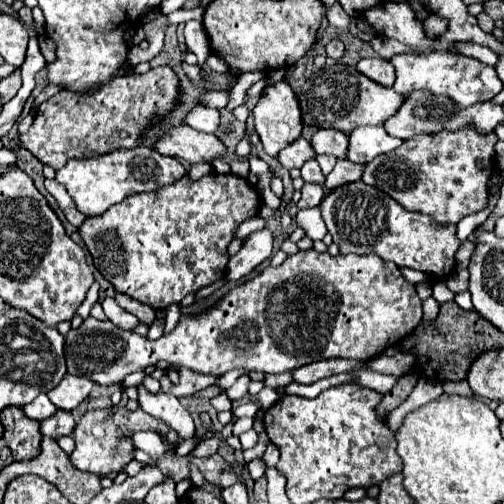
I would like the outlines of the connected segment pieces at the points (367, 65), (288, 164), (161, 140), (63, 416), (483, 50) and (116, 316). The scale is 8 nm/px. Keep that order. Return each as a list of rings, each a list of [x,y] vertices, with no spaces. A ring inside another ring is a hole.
[[[363,58],[363,60],[359,60],[357,70],[381,86],[393,86],[393,82],[395,82],[393,64],[383,58]]]
[[[299,136],[295,142],[285,146],[285,150],[281,150],[281,154],[277,158],[283,164],[283,168],[291,170],[291,168],[301,168],[303,162],[313,156],[315,156],[315,152],[313,152],[311,144],[303,136]]]
[[[173,126],[159,134],[155,146],[159,154],[185,158],[187,162],[211,162],[213,158],[221,158],[225,154],[223,142],[205,132],[197,132],[189,126]]]
[[[57,410],[51,418],[41,422],[41,434],[49,436],[53,440],[57,440],[61,436],[71,436],[73,428],[75,428],[73,416],[71,416],[71,412],[65,412],[65,410]]]
[[[456,42],[455,47],[462,55],[472,57],[487,65],[496,67],[498,55],[491,49],[473,42]]]
[[[105,298],[105,302],[101,302],[101,306],[105,306],[107,318],[109,318],[117,328],[121,328],[121,330],[133,330],[133,328],[139,324],[139,320],[137,320],[133,314],[125,312],[113,298]]]

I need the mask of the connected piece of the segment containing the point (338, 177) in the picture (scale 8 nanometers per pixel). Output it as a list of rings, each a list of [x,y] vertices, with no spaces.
[[[337,160],[331,174],[325,178],[325,194],[335,190],[337,186],[345,186],[349,182],[361,180],[361,174],[363,174],[363,164],[353,164],[349,160]]]

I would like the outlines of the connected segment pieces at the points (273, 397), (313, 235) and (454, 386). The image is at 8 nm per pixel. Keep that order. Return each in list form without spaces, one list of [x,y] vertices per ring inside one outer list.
[[[263,388],[263,390],[257,394],[257,398],[259,398],[259,402],[261,402],[261,408],[263,408],[263,410],[269,410],[269,408],[279,400],[279,394],[277,394],[277,390],[273,390],[273,388]]]
[[[305,208],[305,210],[299,210],[297,214],[297,224],[305,230],[305,234],[311,238],[311,240],[321,240],[325,234],[327,234],[327,228],[323,224],[323,218],[321,218],[321,210],[319,208]]]
[[[463,380],[463,382],[443,382],[443,390],[447,394],[459,394],[459,396],[467,396],[467,398],[473,396],[467,380]]]

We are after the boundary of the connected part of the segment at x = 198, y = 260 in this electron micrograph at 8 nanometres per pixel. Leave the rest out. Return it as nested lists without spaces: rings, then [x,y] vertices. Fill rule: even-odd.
[[[211,172],[199,180],[183,178],[161,190],[133,194],[101,216],[89,216],[79,226],[95,268],[121,294],[153,310],[165,310],[187,294],[211,286],[225,276],[227,246],[237,226],[257,216],[261,196],[255,186],[235,174]]]

